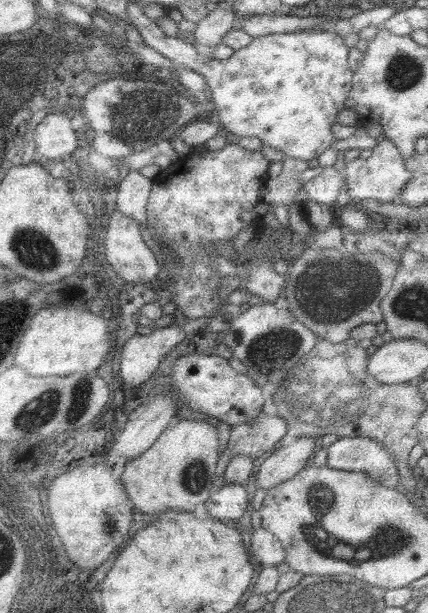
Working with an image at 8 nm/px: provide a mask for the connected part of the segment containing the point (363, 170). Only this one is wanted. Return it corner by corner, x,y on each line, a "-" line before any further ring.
386,139
376,142
367,158
356,157
346,163
343,175
350,201
361,202
367,206
396,202
396,196
401,193
405,182
411,177
398,154
398,149

